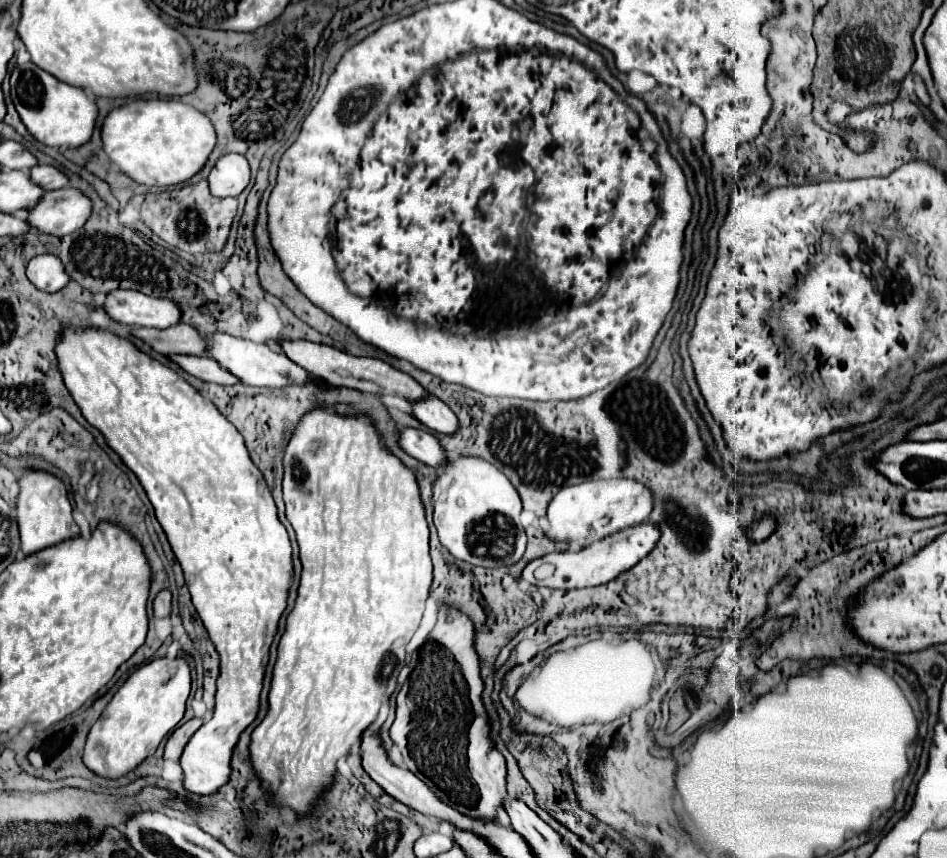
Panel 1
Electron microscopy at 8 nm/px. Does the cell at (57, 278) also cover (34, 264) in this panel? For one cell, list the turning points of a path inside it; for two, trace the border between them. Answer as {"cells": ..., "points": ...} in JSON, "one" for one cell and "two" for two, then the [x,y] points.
{"cells":"one","points":[[46,266]]}

